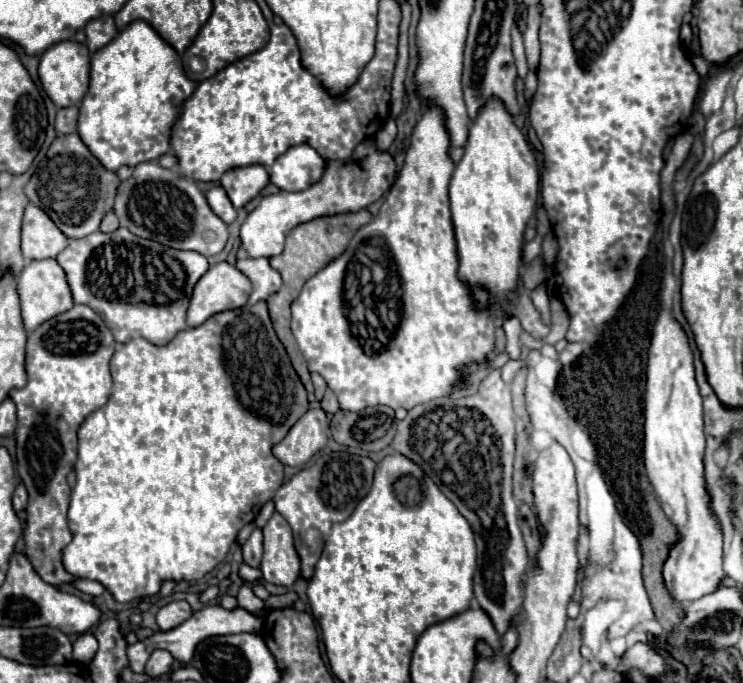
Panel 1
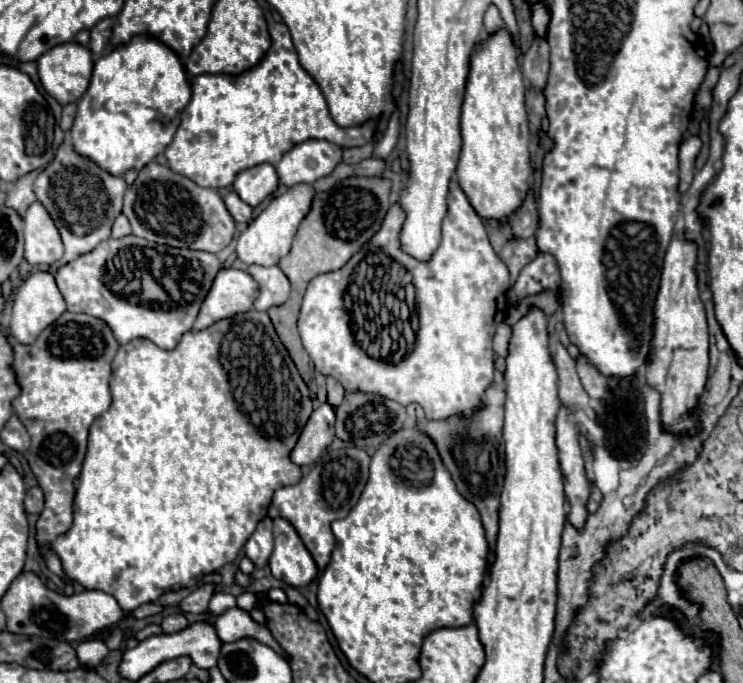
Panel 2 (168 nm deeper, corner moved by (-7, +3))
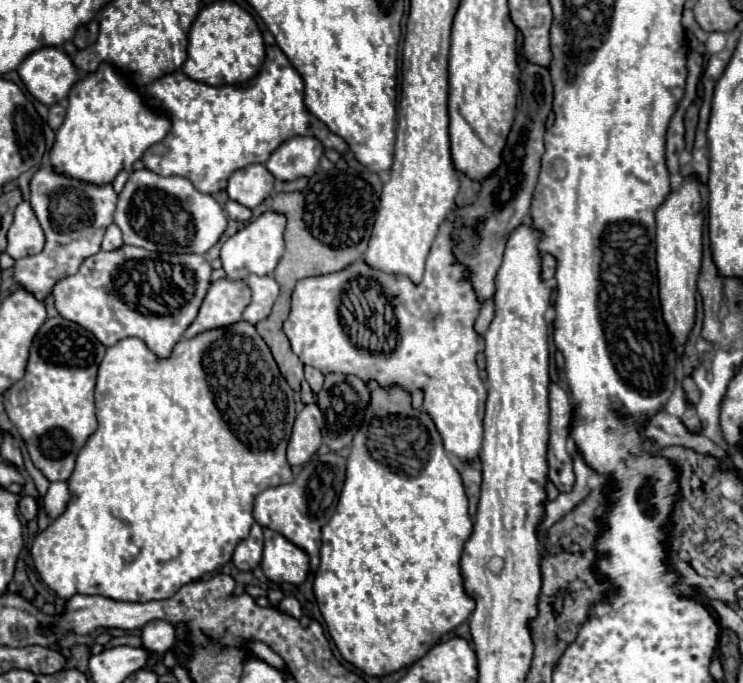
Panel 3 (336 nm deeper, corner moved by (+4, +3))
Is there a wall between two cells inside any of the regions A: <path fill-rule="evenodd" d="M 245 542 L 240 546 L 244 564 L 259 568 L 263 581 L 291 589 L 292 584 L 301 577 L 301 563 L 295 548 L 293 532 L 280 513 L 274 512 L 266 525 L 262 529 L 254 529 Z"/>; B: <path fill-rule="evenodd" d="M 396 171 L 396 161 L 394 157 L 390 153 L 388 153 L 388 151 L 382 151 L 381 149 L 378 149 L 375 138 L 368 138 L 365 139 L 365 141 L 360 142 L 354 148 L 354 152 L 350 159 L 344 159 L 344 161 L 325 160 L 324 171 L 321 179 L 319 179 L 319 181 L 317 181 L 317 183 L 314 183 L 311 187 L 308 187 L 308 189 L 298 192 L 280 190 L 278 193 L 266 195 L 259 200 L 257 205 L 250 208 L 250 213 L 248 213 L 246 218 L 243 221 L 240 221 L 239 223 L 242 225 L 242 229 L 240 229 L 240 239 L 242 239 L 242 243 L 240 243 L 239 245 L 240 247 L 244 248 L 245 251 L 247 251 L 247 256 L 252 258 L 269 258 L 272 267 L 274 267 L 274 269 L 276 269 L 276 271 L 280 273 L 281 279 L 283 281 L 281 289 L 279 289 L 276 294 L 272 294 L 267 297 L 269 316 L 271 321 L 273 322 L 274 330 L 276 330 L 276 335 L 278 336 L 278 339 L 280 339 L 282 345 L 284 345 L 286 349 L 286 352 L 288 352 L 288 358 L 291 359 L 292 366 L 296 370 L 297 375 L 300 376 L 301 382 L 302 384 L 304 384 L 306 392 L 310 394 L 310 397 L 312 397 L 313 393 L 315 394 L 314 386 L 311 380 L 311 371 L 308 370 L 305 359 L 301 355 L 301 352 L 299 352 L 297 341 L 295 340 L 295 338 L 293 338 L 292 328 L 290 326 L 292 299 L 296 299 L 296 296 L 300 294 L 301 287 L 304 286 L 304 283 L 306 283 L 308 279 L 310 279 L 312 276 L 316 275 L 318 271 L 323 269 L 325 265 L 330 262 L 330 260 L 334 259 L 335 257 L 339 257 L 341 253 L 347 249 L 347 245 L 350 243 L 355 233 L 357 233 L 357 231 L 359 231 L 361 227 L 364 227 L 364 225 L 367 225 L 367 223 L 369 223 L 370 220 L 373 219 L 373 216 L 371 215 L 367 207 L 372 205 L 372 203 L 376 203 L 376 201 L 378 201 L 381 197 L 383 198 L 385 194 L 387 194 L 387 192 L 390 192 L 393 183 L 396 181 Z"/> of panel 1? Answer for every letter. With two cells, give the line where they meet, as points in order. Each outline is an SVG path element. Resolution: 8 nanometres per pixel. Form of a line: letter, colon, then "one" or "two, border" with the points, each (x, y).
A: two, border (261, 529), (262, 554), (259, 568)
B: two, border (367, 208), (355, 212), (324, 215), (301, 222), (285, 237), (281, 251), (269, 258)

